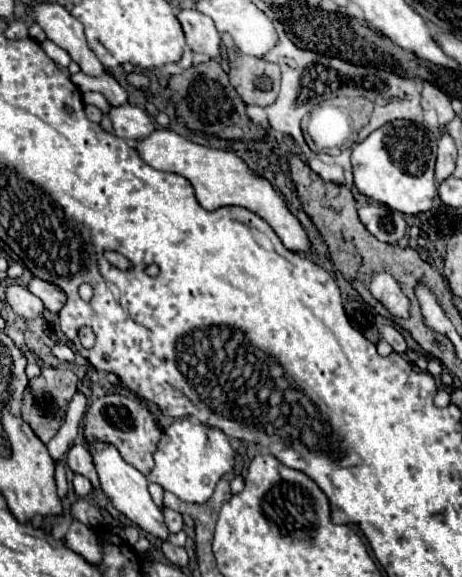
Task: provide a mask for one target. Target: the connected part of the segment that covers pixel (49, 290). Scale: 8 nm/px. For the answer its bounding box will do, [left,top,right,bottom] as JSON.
[28,278,66,312]

